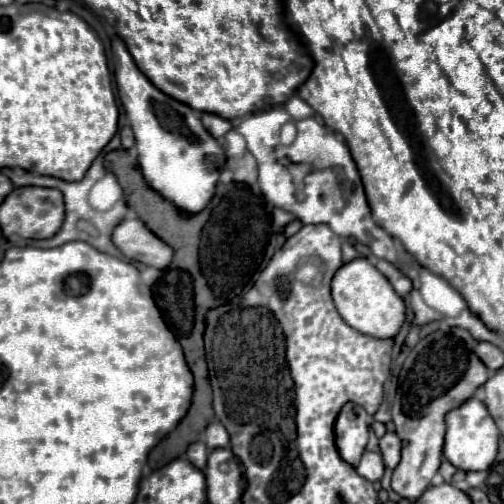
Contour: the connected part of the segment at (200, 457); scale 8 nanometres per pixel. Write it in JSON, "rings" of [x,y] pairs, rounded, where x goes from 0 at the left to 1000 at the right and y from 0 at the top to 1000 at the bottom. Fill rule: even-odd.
{"rings":[[[381,879],[369,895],[369,911],[397,935],[405,935],[409,927],[409,911],[413,911],[413,891],[405,879]]]}

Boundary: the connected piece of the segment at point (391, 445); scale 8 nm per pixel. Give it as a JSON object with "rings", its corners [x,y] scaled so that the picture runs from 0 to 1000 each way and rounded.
{"rings":[[[766,859],[758,871],[754,871],[754,899],[758,899],[758,911],[762,911],[762,923],[782,931],[794,915],[794,867],[786,859]]]}

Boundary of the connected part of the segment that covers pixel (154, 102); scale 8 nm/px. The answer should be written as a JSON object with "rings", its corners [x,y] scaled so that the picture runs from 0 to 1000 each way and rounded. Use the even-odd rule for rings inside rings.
{"rings":[[[238,73],[222,77],[222,113],[234,192],[250,216],[250,232],[258,220],[258,248],[270,272],[274,319],[286,355],[353,415],[397,423],[397,415],[413,407],[413,391],[421,391],[421,375],[429,371],[437,339],[444,335],[444,296],[405,256],[385,216],[317,185],[317,177],[310,177],[294,153],[278,145],[258,101],[250,97],[250,85]]]}

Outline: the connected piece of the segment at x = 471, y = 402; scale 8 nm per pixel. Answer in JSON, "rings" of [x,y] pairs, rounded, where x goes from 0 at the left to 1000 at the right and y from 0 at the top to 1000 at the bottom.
{"rings":[[[933,788],[913,808],[893,812],[885,819],[885,863],[881,863],[877,903],[905,931],[917,931],[917,935],[960,935],[984,911],[988,871],[992,871],[992,855],[988,855],[984,839],[976,835],[964,804],[952,792]]]}

